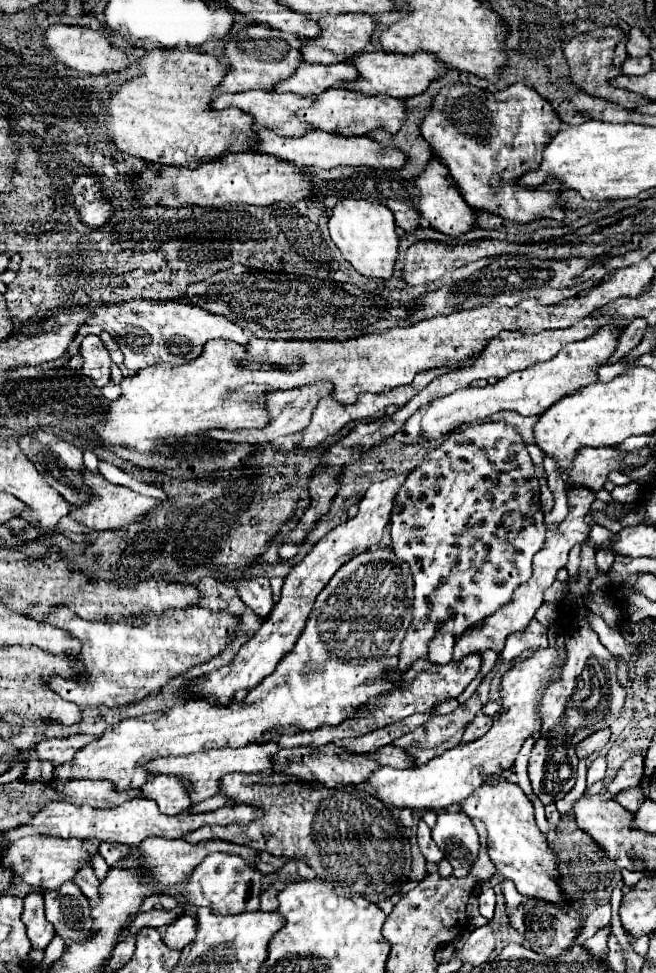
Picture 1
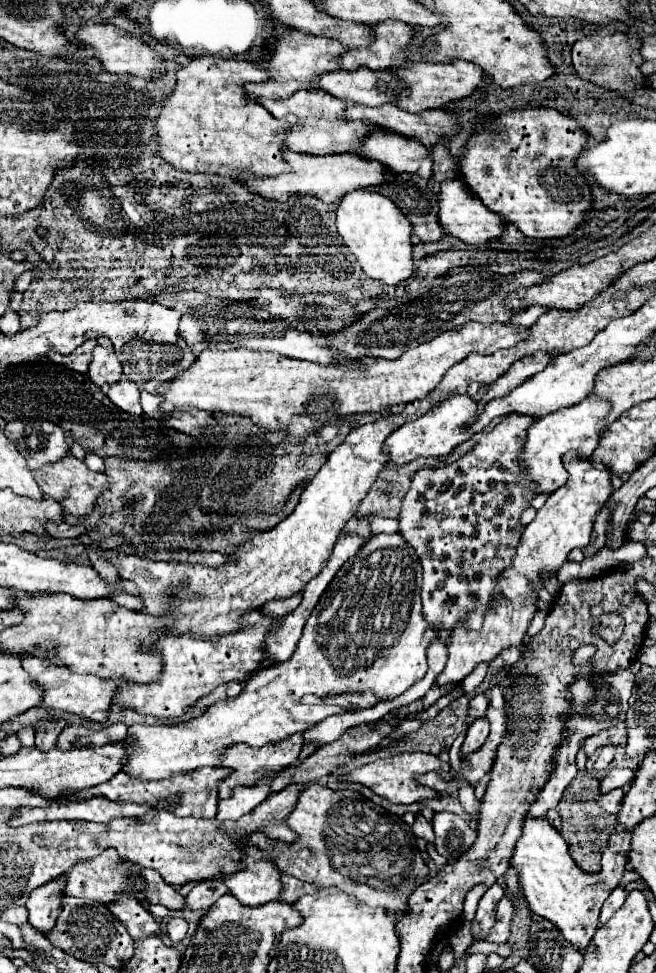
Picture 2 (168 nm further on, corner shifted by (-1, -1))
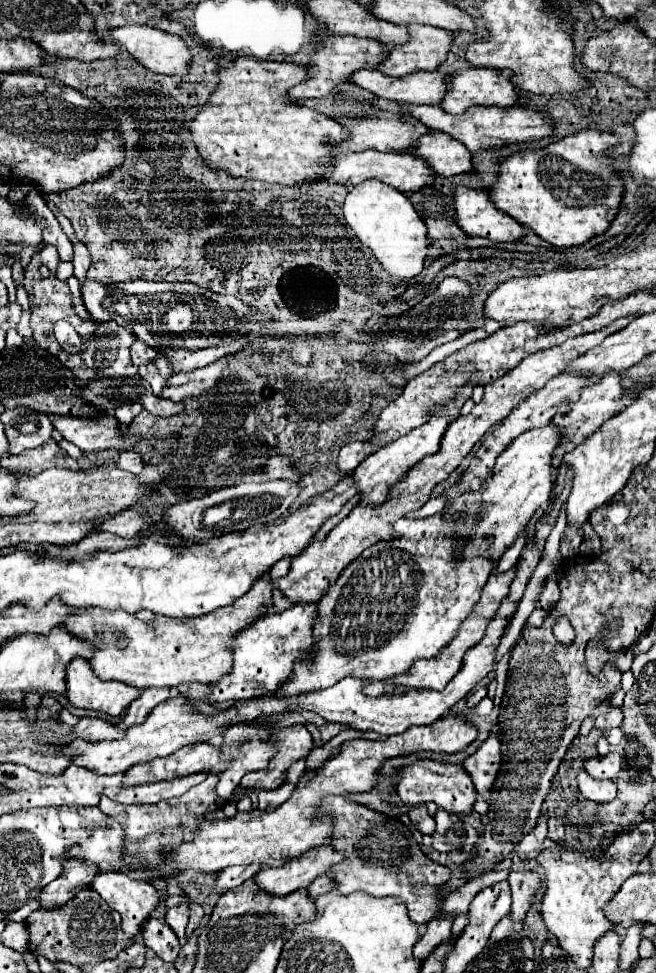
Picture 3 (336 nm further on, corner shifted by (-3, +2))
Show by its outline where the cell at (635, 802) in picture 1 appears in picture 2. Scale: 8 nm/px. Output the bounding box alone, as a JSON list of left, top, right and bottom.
[597,790,625,814]

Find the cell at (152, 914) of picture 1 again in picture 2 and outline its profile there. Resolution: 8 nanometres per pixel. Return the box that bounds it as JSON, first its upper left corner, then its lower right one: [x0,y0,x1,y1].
[183,880,225,910]

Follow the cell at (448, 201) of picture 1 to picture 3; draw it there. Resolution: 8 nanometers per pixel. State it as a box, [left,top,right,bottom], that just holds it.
[455,187,525,243]

